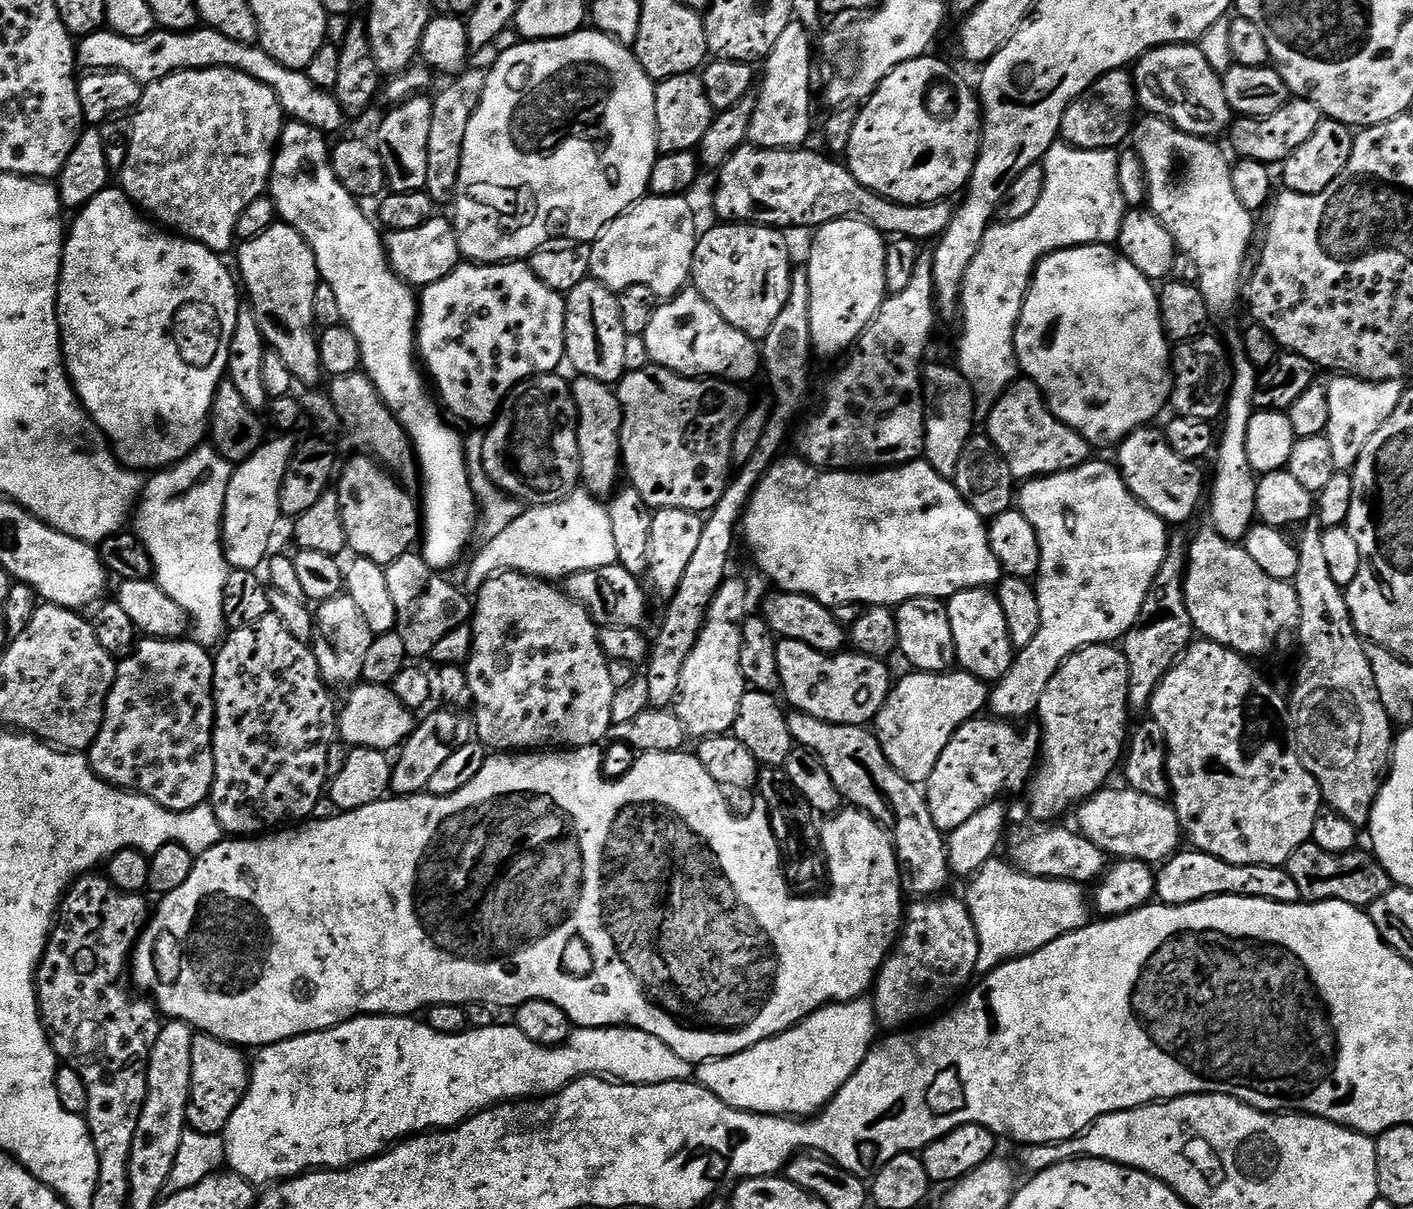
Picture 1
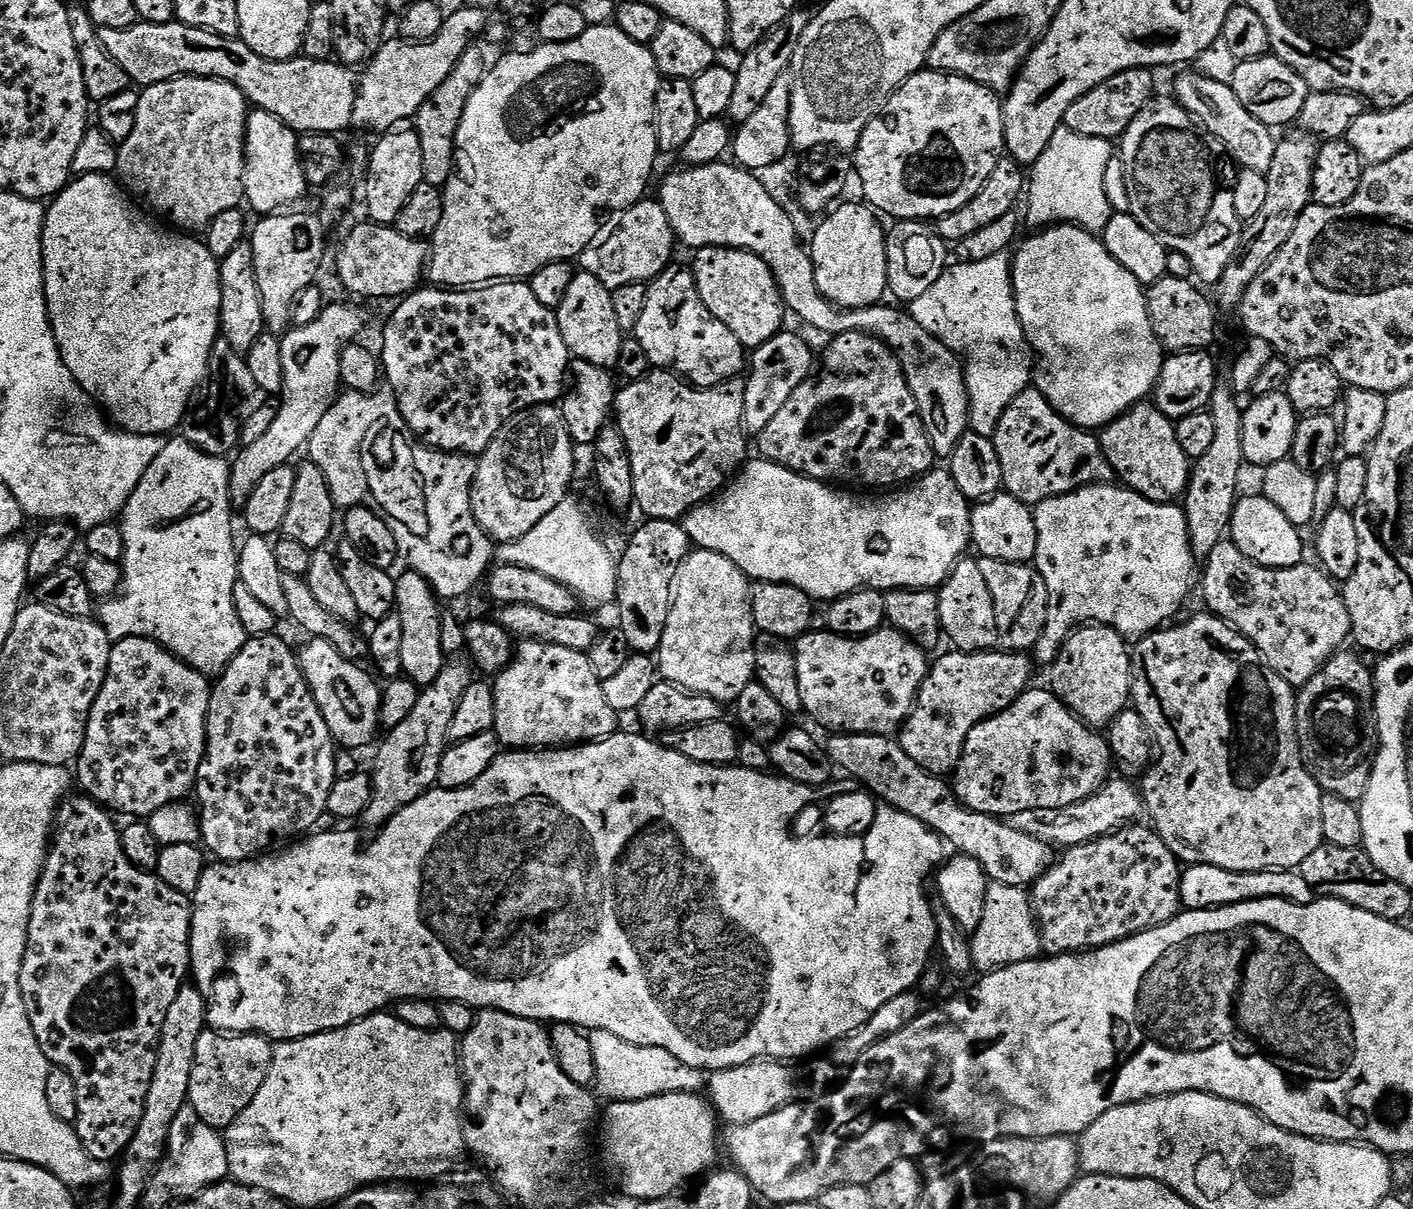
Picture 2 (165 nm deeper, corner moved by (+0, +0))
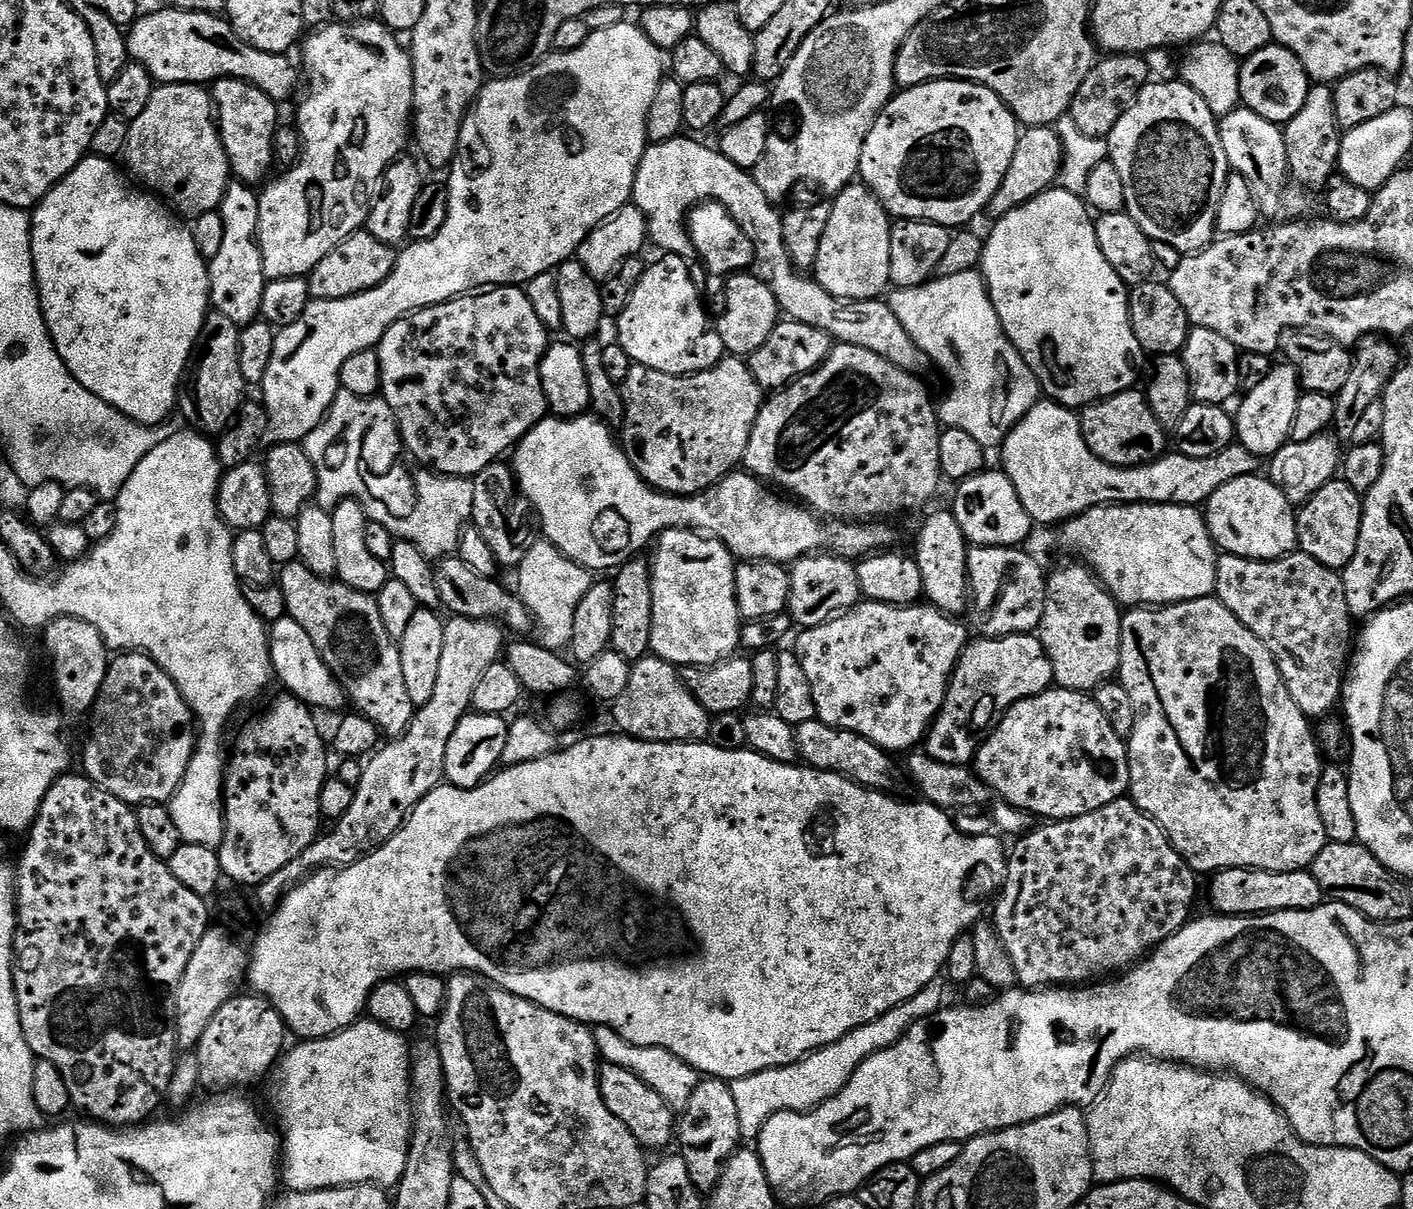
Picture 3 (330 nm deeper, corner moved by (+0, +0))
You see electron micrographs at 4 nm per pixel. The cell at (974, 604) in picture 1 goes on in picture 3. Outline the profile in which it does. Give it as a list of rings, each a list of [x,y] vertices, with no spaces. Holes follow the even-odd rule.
[[[951,510],[934,513],[916,536],[914,558],[918,562],[918,570],[922,570],[922,586],[927,603],[953,618],[963,617],[963,612],[965,615],[970,608],[969,547],[968,539],[962,534],[962,526],[958,526],[958,518]]]

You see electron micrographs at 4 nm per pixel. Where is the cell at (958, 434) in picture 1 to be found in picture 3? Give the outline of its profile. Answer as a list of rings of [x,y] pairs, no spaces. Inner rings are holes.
[[[684,139],[667,140],[661,144],[649,143],[634,178],[632,200],[636,207],[644,211],[651,243],[656,243],[661,253],[691,257],[694,251],[688,236],[686,217],[697,204],[716,201],[729,211],[734,222],[753,242],[756,247],[755,275],[766,282],[766,286],[770,286],[770,294],[774,294],[777,306],[787,319],[814,326],[832,337],[833,341],[862,346],[862,350],[874,350],[874,354],[907,372],[924,374],[930,368],[927,354],[914,343],[910,334],[906,334],[902,322],[898,322],[894,310],[890,310],[883,299],[839,300],[811,275],[802,274],[786,250],[781,209],[776,209],[779,207],[766,198],[762,186],[758,186],[755,175],[749,169],[734,166],[734,162],[730,162],[730,158],[723,156],[715,147],[707,148],[699,144],[696,141],[699,139]]]

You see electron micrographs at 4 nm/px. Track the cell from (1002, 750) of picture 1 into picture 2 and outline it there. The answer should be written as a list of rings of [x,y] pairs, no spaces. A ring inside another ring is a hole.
[[[1029,687],[1006,710],[970,730],[954,773],[956,797],[965,808],[997,818],[1010,818],[1022,810],[1058,810],[1090,798],[1113,775],[1107,739],[1068,709],[1055,692],[1036,687]]]

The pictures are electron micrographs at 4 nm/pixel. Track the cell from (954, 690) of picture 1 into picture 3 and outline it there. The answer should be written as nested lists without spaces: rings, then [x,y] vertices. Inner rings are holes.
[[[1039,635],[976,638],[960,656],[948,684],[944,705],[923,741],[923,751],[931,760],[947,764],[973,763],[978,747],[976,720],[984,730],[991,729],[1009,708],[1031,696],[1047,692],[1054,684],[1054,666]]]

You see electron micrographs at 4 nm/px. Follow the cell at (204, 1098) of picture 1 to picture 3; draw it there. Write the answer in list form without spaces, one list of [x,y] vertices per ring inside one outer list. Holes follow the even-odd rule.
[[[259,994],[244,995],[233,996],[218,1014],[214,1014],[210,1026],[206,1026],[206,1034],[202,1034],[202,1042],[194,1050],[201,1063],[200,1079],[212,1090],[244,1090],[240,1088],[258,1083],[272,1067],[272,1071],[277,1067],[285,1051],[288,1025],[276,1007]]]

